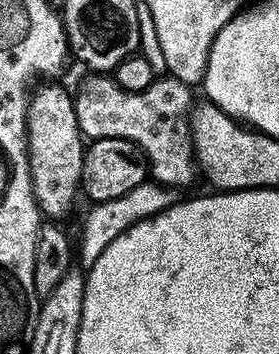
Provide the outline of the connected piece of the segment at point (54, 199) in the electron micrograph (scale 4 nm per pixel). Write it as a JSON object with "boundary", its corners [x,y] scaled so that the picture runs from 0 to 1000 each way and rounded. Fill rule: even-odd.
{"boundary":[[[204,234],[136,237],[104,277],[104,480],[151,605],[176,619],[219,619],[204,613],[240,610],[276,568],[276,545],[283,556],[294,542],[290,486],[312,410],[269,325],[262,263],[190,237]]]}

